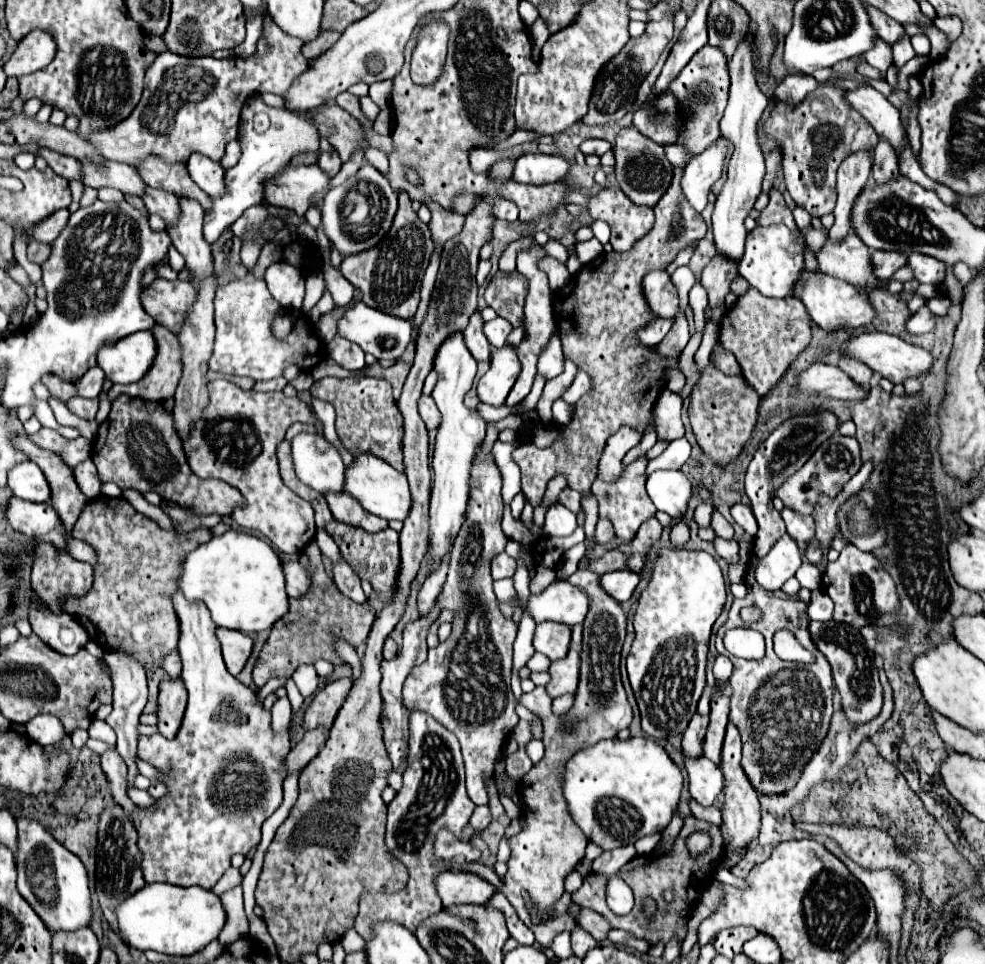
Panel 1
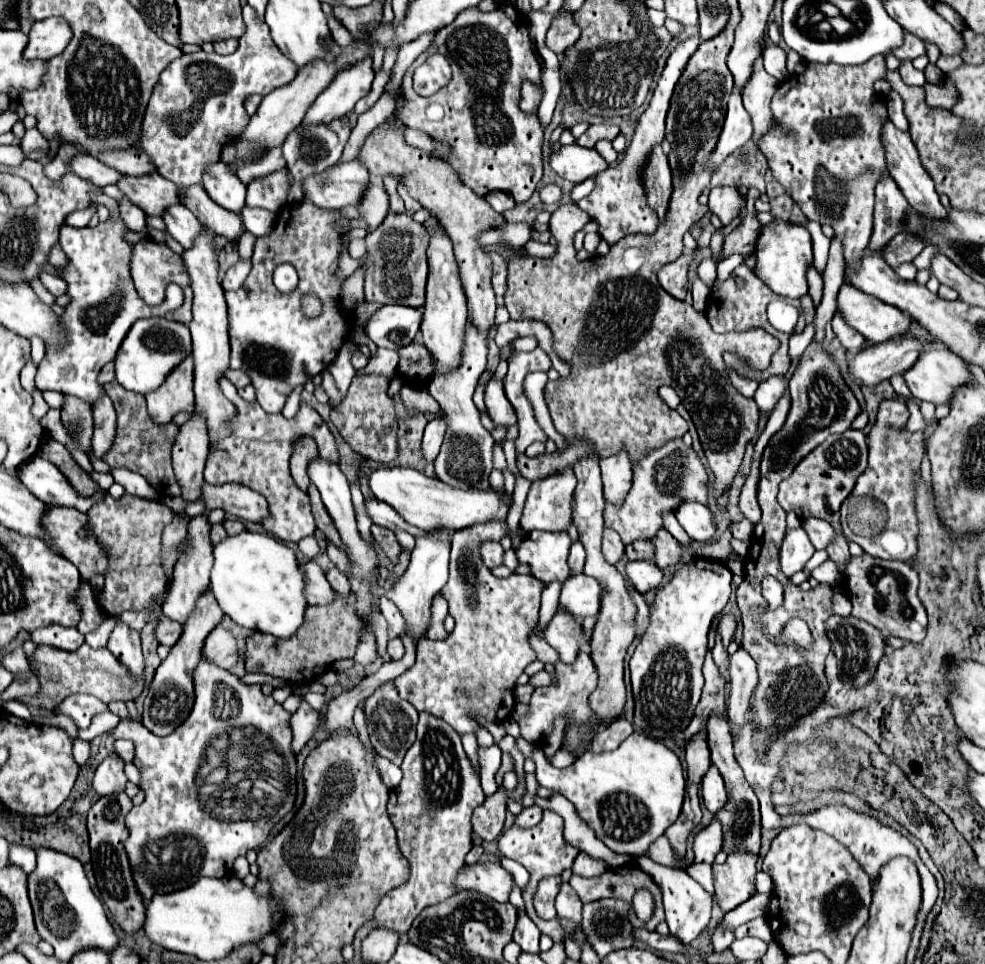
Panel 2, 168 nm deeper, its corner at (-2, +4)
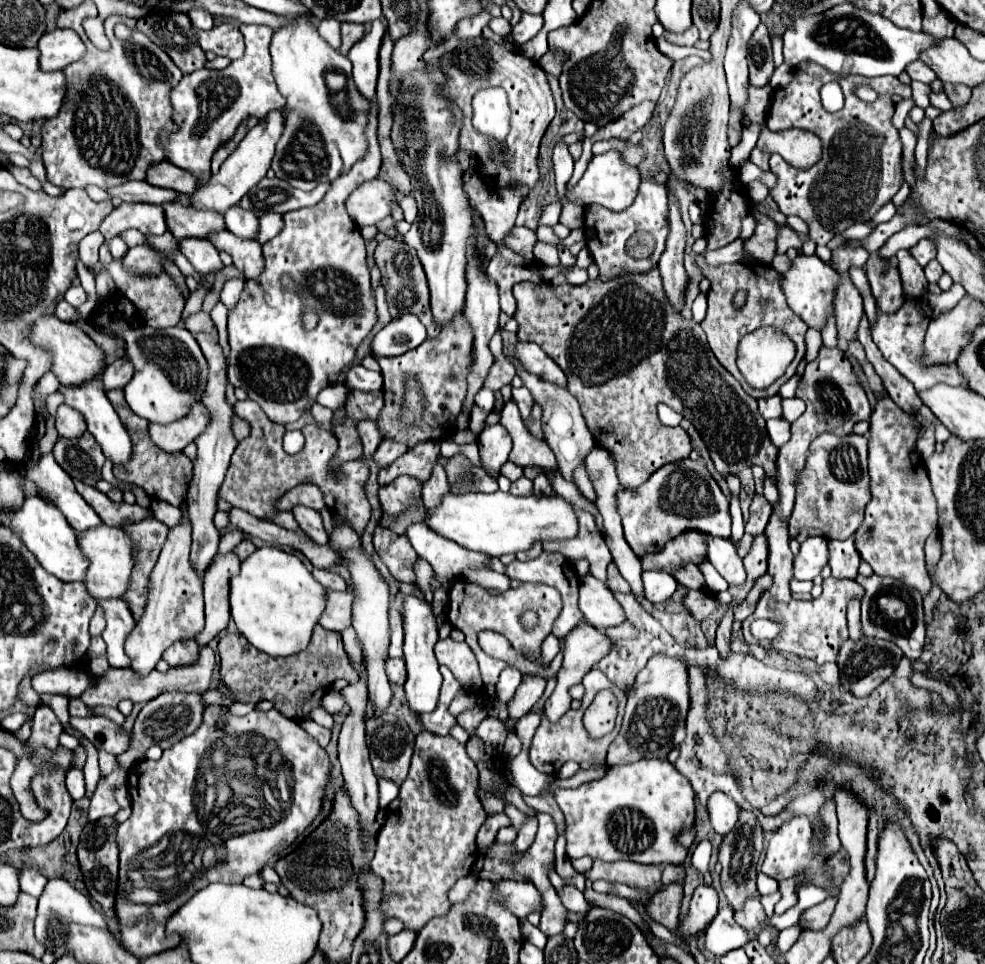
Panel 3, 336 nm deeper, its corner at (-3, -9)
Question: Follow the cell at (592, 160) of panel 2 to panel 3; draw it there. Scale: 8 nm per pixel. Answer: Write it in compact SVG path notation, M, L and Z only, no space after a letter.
M607 152L603 156L593 156L593 160L589 162L585 174L581 176L581 180L569 190L565 190L565 196L569 202L579 204L579 206L589 206L589 204L601 204L609 210L625 210L637 196L637 188L639 188L639 172L633 166L627 166L621 162L619 152Z

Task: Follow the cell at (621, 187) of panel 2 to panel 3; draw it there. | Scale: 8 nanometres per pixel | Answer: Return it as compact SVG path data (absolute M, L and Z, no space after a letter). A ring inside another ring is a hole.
M655 174L649 178L643 178L639 184L639 192L635 202L621 210L621 212L613 212L607 208L599 208L595 204L585 208L585 240L587 240L587 248L595 260L595 264L599 266L599 276L603 280L611 280L615 276L619 276L621 272L647 272L653 266L657 266L661 252L665 250L665 238L667 238L667 188L661 182L655 182ZM637 230L647 230L655 240L655 250L649 258L631 258L625 250L625 242L631 238L631 234L635 234Z

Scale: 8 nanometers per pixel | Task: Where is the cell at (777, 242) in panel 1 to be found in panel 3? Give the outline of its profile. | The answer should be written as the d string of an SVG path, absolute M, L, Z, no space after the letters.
M797 254L795 258L791 258L789 270L785 274L781 274L781 288L787 298L789 308L797 316L801 316L805 320L805 324L823 328L829 310L833 310L833 294L835 294L837 280L839 280L837 272L827 262L819 260L815 254L813 256Z

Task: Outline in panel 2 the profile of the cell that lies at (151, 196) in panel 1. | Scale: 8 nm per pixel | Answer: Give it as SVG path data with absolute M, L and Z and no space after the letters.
M170 207L170 211L166 211L166 215L164 215L164 221L166 221L170 235L184 249L190 249L194 245L196 237L204 231L202 223L186 207Z

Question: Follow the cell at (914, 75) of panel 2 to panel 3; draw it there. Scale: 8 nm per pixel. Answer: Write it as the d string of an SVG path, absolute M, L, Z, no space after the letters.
M905 98L905 100L901 100L901 102L897 102L897 104L895 104L893 124L895 124L897 128L903 128L903 124L905 124L905 120L907 120L907 116L909 116L909 112L911 112L911 108L913 108L913 106L915 106L913 98Z

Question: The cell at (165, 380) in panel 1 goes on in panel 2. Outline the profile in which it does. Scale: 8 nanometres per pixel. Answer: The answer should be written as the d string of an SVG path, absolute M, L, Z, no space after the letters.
M192 357L172 371L170 379L162 383L162 387L150 395L146 395L148 413L154 423L170 423L180 411L194 411L194 391L192 391Z

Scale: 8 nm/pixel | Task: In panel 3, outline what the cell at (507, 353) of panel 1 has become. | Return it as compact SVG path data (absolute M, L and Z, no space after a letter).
M501 424L487 426L479 436L479 454L485 468L499 470L511 452L511 436Z

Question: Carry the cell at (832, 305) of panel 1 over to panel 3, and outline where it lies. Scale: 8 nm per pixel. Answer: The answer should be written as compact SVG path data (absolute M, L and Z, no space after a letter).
M907 300L903 304L903 308L899 308L899 312L893 312L893 314L879 312L879 308L877 308L877 318L869 324L869 330L871 330L873 342L877 344L877 348L885 356L885 360L891 362L909 382L913 382L915 390L931 388L937 382L945 382L945 384L951 384L951 386L959 386L959 384L967 386L965 378L959 374L959 370L955 366L933 366L933 368L927 368L927 366L919 364L919 358L923 354L921 344L923 344L923 336L927 332L929 320L931 318L927 318L925 312L921 310L921 302Z

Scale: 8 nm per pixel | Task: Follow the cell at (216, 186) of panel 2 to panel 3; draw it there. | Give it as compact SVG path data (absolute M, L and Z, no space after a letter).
M239 204L235 206L235 210L227 210L223 214L225 218L225 226L229 232L233 232L239 238L255 238L257 236L257 216L253 212L247 212L245 208L239 208Z

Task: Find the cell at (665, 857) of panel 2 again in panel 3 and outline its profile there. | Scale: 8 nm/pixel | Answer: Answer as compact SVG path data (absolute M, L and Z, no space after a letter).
M595 860L593 868L583 876L591 882L607 880L607 882L623 882L633 888L659 888L663 866L657 864L639 864L631 861L601 862Z

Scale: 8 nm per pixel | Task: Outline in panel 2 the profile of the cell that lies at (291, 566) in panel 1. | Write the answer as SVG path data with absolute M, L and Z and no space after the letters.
M314 561L304 563L302 571L306 575L306 597L308 597L308 605L330 605L336 599L336 593L330 587L324 571Z

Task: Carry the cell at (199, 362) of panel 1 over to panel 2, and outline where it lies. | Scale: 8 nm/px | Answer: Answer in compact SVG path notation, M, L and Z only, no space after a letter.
M192 413L192 421L180 427L178 439L172 449L172 465L176 481L182 489L186 503L198 501L202 495L202 471L208 457L208 435L206 423L200 415Z

